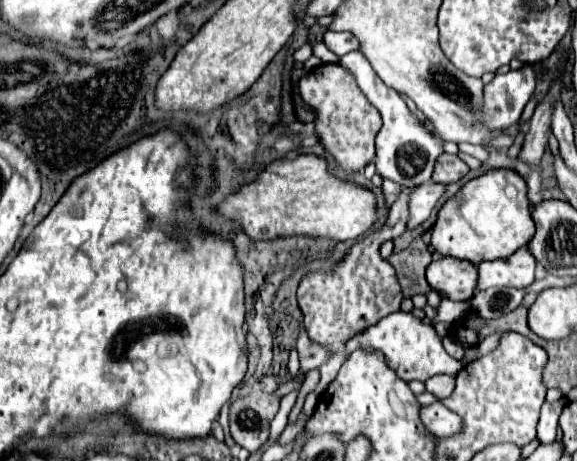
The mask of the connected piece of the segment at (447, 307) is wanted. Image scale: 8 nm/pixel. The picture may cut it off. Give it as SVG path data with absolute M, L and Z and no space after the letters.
M442 297L442 301L440 301L440 305L436 307L436 317L432 319L432 323L436 325L436 323L442 323L442 321L446 321L446 323L454 323L456 319L460 319L464 313L468 313L470 311L470 303L468 301L450 301L450 299L444 299Z

